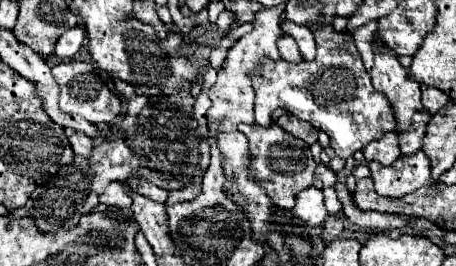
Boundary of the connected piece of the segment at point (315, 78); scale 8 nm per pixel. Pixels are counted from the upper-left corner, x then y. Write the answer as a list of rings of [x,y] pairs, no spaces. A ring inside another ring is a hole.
[[[325,26],[325,28],[313,30],[313,36],[317,42],[317,56],[313,62],[299,62],[299,64],[291,64],[285,60],[263,62],[261,72],[255,74],[253,78],[253,88],[257,94],[255,96],[255,122],[263,128],[269,128],[273,124],[271,114],[275,108],[305,110],[305,120],[311,122],[317,130],[323,128],[329,134],[329,144],[335,150],[335,154],[347,160],[357,150],[365,148],[365,144],[369,144],[371,140],[379,140],[385,132],[395,130],[395,116],[391,112],[389,100],[385,100],[383,94],[373,88],[371,76],[361,62],[361,54],[355,48],[351,32],[337,32],[331,26]]]

